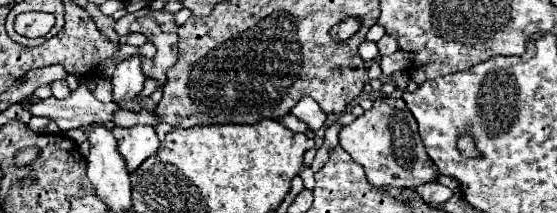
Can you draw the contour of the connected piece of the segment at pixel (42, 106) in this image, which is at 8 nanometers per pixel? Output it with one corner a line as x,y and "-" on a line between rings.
82,84
72,96
68,96
68,100
56,100
56,98
38,100
30,96
26,104
30,106
28,110
32,116
50,118
52,122
58,124
60,130
78,128
86,122
112,122
114,114
120,110
116,102
102,104
100,100
96,100
94,94

